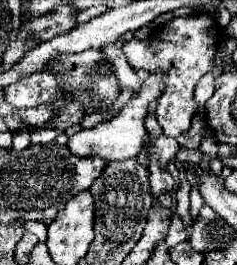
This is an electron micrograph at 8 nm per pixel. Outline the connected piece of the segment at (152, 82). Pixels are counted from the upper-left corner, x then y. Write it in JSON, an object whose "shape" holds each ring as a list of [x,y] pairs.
{"shape":[[[150,74],[150,78],[142,82],[140,90],[120,108],[120,112],[112,120],[108,120],[104,124],[98,124],[90,130],[80,130],[70,138],[68,148],[72,150],[72,154],[78,154],[82,158],[98,156],[98,158],[106,158],[106,160],[136,158],[142,152],[144,144],[146,144],[144,120],[146,120],[146,114],[148,114],[148,106],[150,106],[150,102],[154,102],[162,96],[164,86],[166,86],[164,74]]]}

